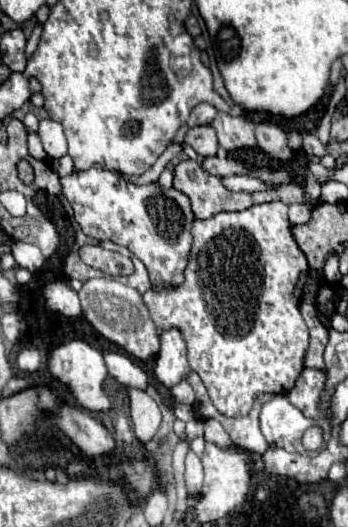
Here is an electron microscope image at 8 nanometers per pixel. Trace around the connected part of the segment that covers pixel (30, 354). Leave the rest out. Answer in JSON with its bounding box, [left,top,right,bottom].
[18,349,40,371]

